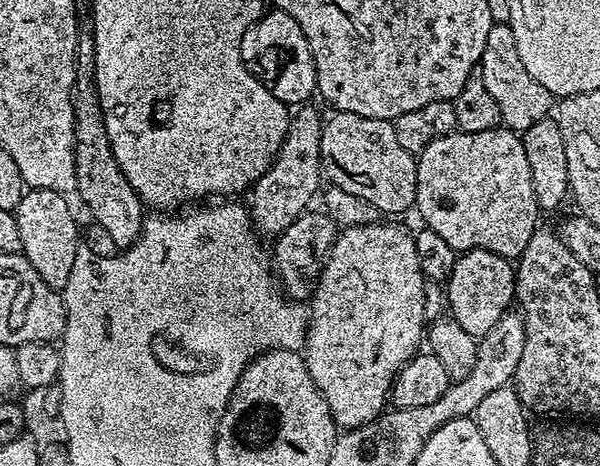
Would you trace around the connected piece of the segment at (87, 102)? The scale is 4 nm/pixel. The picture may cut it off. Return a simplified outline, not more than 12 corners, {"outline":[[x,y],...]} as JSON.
{"outline":[[78,21],[76,196],[119,246],[144,205],[108,142],[94,85],[94,26]]}

